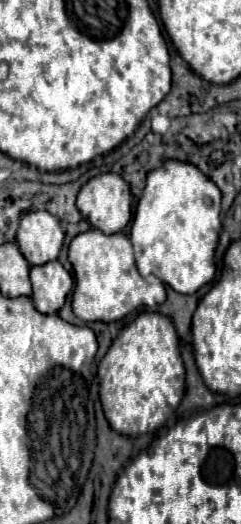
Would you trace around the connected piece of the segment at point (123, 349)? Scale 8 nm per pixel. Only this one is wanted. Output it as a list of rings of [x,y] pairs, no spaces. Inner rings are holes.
[[[159,313],[137,315],[111,343],[99,363],[97,377],[101,405],[111,429],[127,437],[159,429],[177,409],[185,391],[185,367],[171,319]]]

